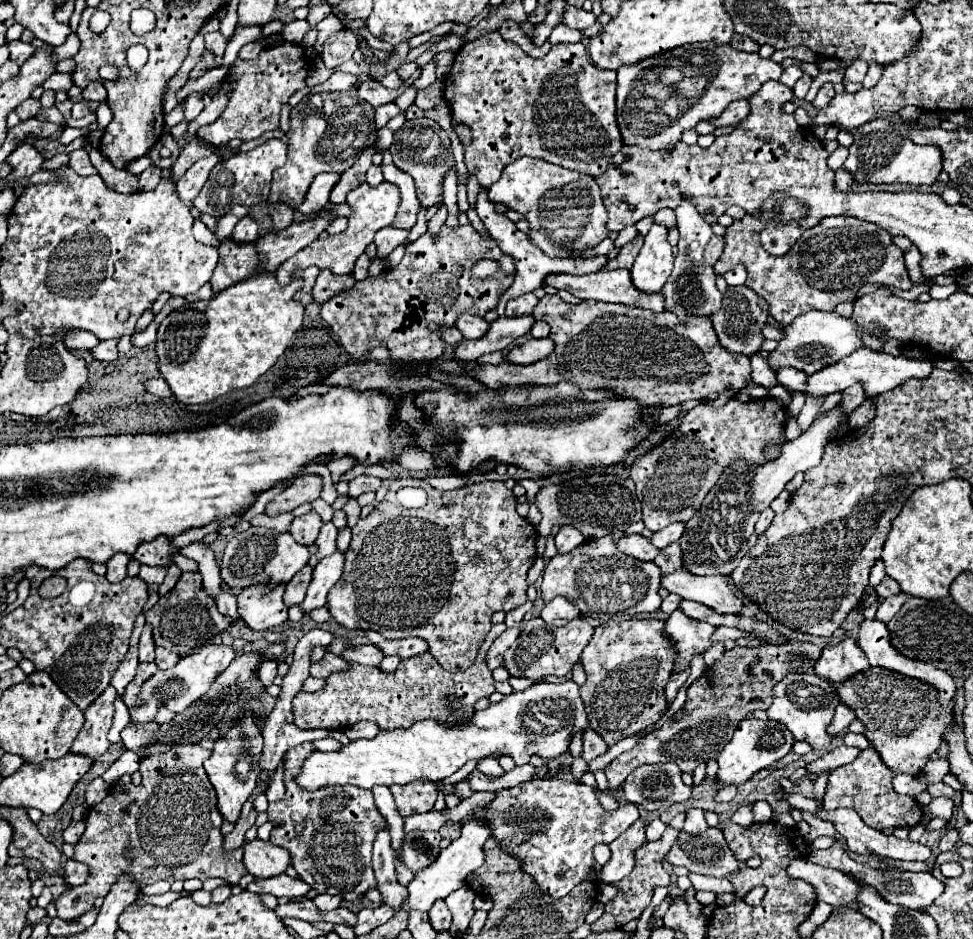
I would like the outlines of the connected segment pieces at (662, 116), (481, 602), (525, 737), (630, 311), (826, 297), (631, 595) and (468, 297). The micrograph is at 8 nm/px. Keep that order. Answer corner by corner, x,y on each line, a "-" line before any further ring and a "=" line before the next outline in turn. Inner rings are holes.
685,45
671,49
671,53
659,53
659,57
649,57
637,61
635,65
623,65
617,69
617,123
625,145
639,145
643,149
665,149
681,139
681,131
695,127
699,121
717,117
723,109
741,97
749,97
761,89
769,79
779,79
783,65
773,59
763,59
759,53
737,51
731,45
=
399,479
393,481
385,499
365,517
359,519
359,523
353,527
353,539
349,545
349,551
345,553
345,569
341,579
335,583
335,587
329,591
329,601
327,607
331,611
331,617
341,623
347,629
375,629
379,631
385,639
407,639
407,637
421,637
429,643
429,651
431,655
451,673
455,671
463,671
467,669
473,661
475,655
481,647
481,643
485,641
489,629
491,629
491,615
497,611
511,611
519,605
523,605
527,601
527,571
531,569
531,565
535,563
537,557
537,529
525,519
521,517
517,511
517,501
511,489
505,487
503,481
483,481
483,483
473,483
473,485
463,485
459,489
453,491
439,491
435,487
431,487
427,483
427,479
-
403,485
415,485
427,491
429,499
427,505
421,509
407,509
401,507
395,499
395,491
=
569,679
563,683
535,683
533,687
525,691
513,691
499,703
491,703
489,709
485,711
475,711
473,719
469,725
459,725
459,727
445,727
437,721
419,721
407,729
389,729
389,731
379,731
375,739
357,739
351,741
349,745
343,745
339,751
333,753
321,753
313,751
307,755
303,761
303,767
299,775
295,775
295,783
301,789
315,791
325,785
357,785
363,789
371,789
373,785
405,785
415,779
445,779
451,777
457,769
461,769
469,759
481,759
493,753
501,755
511,755
515,765
525,765
529,763
531,755
539,755
543,759
553,759
561,753
567,751
571,737
579,729
587,729
587,713
585,705
579,697
579,685
=
545,295
539,299
535,311
535,319
543,319
551,325
551,339
555,343
555,349
545,359
533,363
533,365
513,365
513,363
499,363
499,365
479,365
469,363
469,369
475,369
475,379
489,385
557,385
559,381
571,381
579,385
581,389
605,389
611,391
617,399
625,401
637,401
643,409
649,407
671,407
679,405
687,399
705,399
711,393
723,393
727,387
733,391
739,391
741,387
751,383
751,365
749,357
743,357
741,353
727,353
727,349
719,347
719,339
715,337
713,325
709,317
693,315
687,323
681,323
679,317
671,311
663,313
651,313
639,307
629,305
615,305
615,303
597,303
597,301
581,301
577,305
565,303
559,295
-
557,363
567,365
569,373
559,375
=
775,194
761,207
761,215
745,215
743,219
735,221
725,233
725,251
713,267
717,275
723,275
737,263
745,265
749,273
745,281
747,287
757,291
769,303
769,313
775,317
775,321
789,325
797,315
813,309
833,311
839,303
855,301
859,289
869,283
911,289
913,283
903,261
903,251
893,243
893,237
885,229
861,219
827,217
799,237
799,241
793,245
793,255
771,257
765,253
759,234
767,222
770,219
776,223
793,220
785,219
787,205
780,205
780,215
774,213
773,206
781,199
781,195
-
772,198
775,200
772,201
=
605,535
603,539
585,541
567,555
555,555
543,571
541,595
545,601
561,595
583,615
593,619
605,619
611,615
633,617
639,613
653,613
661,607
661,597
657,593
659,579
661,571
655,563
623,557
623,553
615,549
611,535
=
443,225
437,235
431,235
429,231
421,235
417,241
411,241
405,249
405,257
395,269
385,269
377,277
367,277
363,281
357,281
351,289
337,293
331,297
331,301
325,301
321,305
321,317
327,321
327,325
337,333
341,345
345,351
353,357
359,359
363,353
367,353
373,347
387,347
395,359
423,359
423,361
433,361
439,359
445,341
439,337
439,333
433,333
429,329
431,323
437,325
455,325
457,317
461,313
471,313
471,315
485,315
487,311
495,309
499,303
499,297
511,287
511,281
515,277
515,261
507,257
497,245
491,235
479,235
473,225
457,225
457,227
447,227
-
479,259
495,259
499,261
499,271
487,279
475,279
471,275
471,267

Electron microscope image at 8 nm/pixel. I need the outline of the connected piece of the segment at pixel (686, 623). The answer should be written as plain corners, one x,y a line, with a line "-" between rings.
675,609
667,619
667,635
675,641
675,651
679,655
675,663
675,671
689,667
691,657
695,653
703,653
711,647
711,635
715,627
705,621
695,621
685,613

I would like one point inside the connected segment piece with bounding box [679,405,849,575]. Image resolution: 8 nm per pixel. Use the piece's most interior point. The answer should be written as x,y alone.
715,539

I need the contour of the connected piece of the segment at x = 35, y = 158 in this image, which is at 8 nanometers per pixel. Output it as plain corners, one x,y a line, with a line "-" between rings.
21,143
17,145
17,149
7,157
7,161
11,163
13,167
13,173
5,179
7,183
13,183
21,177
29,177
31,173
35,173
37,169
41,169
41,163
45,161
41,151
33,145
27,145
27,143

